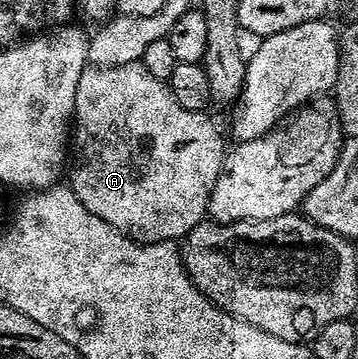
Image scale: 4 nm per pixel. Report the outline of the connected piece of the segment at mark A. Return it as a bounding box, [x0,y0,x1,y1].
[68,61,224,243]

